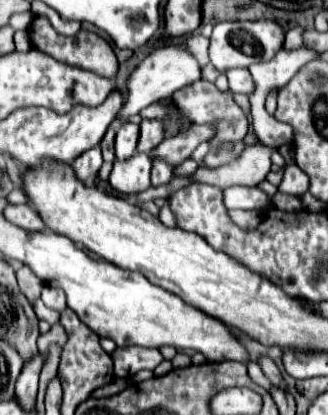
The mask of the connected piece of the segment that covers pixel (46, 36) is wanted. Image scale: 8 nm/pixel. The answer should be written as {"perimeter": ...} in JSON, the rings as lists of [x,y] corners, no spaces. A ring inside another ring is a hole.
{"perimeter":[[[35,17],[31,21],[31,27],[29,27],[29,39],[31,39],[31,45],[35,49],[51,55],[53,59],[57,59],[61,63],[67,63],[67,65],[73,65],[79,69],[87,69],[91,73],[99,73],[101,77],[115,77],[115,73],[117,73],[117,57],[115,57],[111,45],[95,33],[81,29],[73,37],[63,37],[63,35],[55,33],[55,29],[51,27],[47,17]]]}

